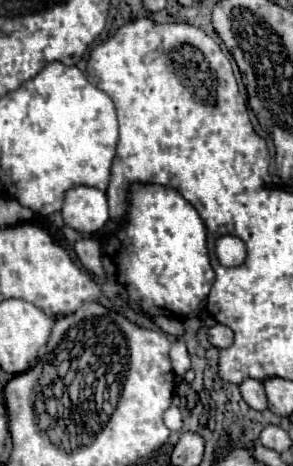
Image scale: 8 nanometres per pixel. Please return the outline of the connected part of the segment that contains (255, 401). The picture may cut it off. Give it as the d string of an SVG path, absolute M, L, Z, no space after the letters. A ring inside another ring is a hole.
M248 378L240 384L240 392L242 392L242 398L244 402L254 408L254 410L266 410L268 408L268 398L266 398L266 390L264 390L264 384L260 380L254 380L254 378Z

